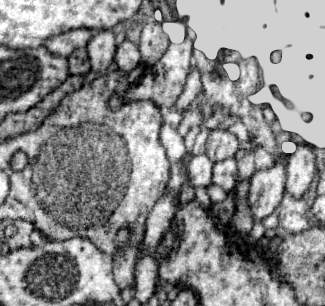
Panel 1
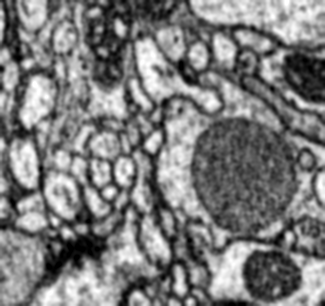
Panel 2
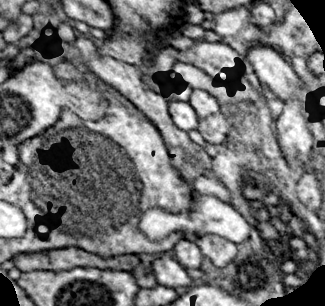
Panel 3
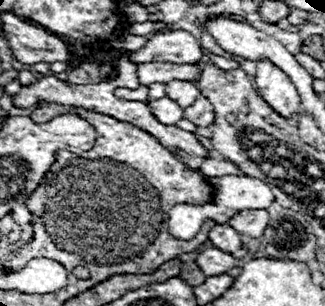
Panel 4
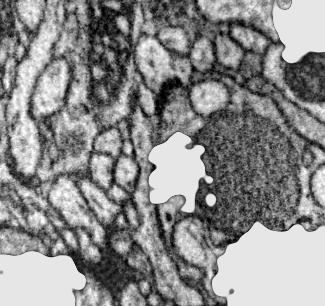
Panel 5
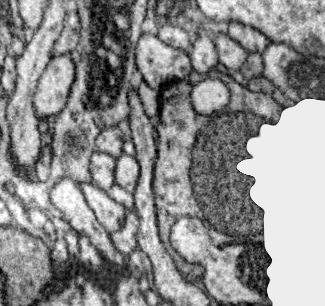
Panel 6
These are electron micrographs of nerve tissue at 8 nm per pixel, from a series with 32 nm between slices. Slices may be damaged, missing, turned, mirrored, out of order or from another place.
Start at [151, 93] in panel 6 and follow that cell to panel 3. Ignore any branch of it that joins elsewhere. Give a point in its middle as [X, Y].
[205, 185]

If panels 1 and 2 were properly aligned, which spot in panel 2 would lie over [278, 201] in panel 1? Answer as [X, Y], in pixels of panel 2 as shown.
[46, 201]

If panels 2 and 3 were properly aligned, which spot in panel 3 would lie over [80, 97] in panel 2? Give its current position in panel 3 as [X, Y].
[262, 151]

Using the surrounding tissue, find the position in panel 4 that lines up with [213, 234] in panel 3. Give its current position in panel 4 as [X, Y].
[240, 208]

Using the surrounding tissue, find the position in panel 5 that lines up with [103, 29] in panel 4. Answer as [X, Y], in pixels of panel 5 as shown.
[89, 269]

